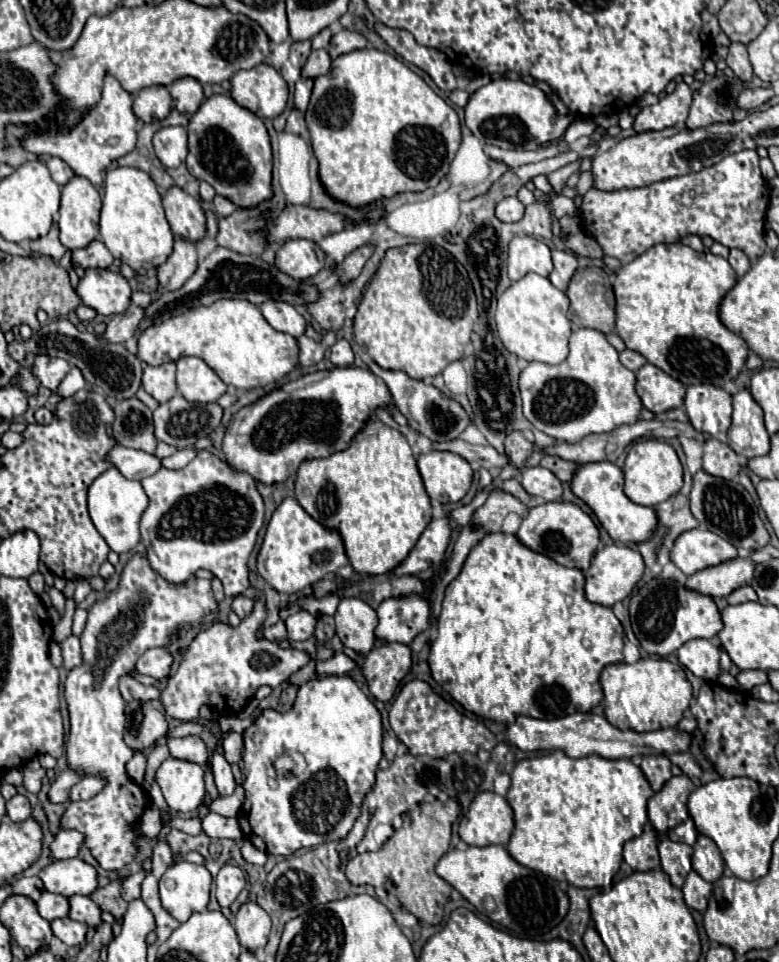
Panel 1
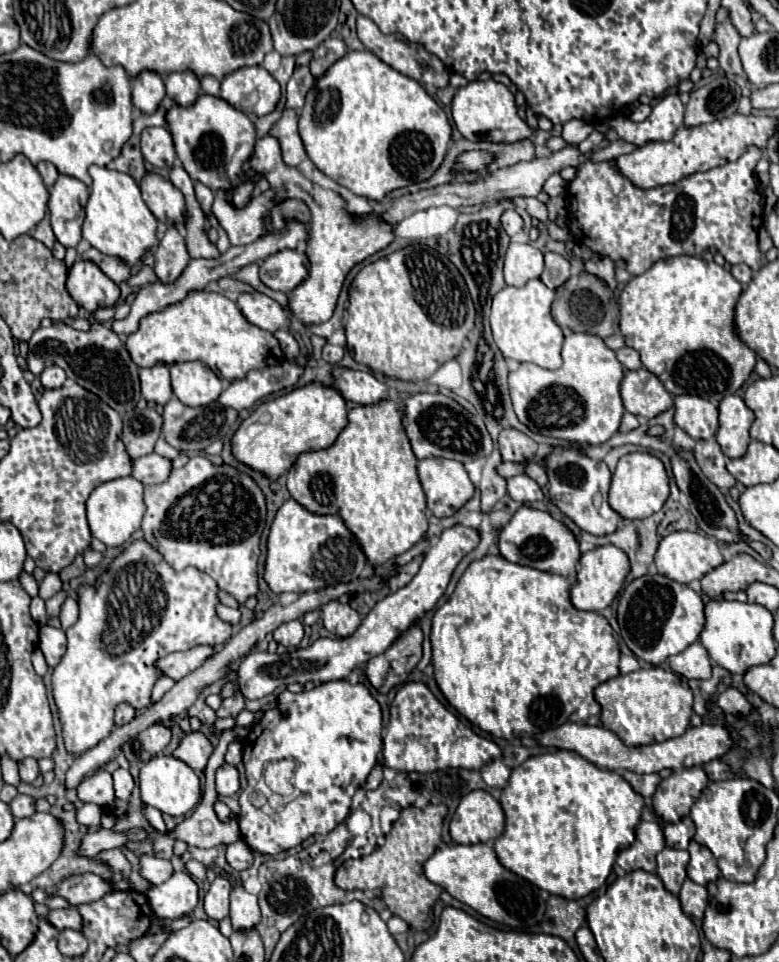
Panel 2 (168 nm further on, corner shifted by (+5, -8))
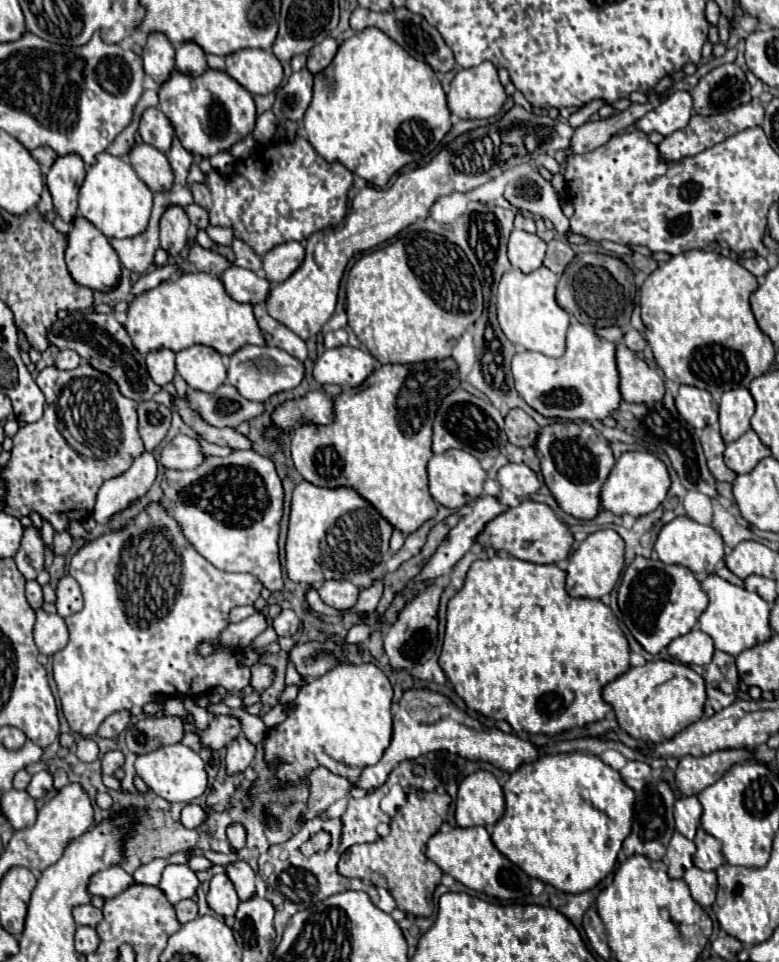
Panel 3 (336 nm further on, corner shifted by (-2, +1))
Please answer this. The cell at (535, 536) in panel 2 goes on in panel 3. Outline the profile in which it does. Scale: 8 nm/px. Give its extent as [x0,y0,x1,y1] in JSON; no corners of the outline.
[475,501,573,563]

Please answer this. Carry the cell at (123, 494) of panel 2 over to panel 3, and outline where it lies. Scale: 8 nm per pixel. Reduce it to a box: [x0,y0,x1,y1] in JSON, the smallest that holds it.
[93,453,157,523]

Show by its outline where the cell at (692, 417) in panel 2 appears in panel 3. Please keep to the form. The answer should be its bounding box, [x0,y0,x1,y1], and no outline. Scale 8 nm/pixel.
[675,385,717,429]

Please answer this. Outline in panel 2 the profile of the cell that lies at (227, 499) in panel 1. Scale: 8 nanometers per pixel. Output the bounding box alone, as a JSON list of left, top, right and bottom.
[144,456,266,604]

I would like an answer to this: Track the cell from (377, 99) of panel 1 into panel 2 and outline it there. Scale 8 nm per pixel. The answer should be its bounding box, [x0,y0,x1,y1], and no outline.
[298,50,452,202]

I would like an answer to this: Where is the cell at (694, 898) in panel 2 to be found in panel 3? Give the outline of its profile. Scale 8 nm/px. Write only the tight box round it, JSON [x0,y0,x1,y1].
[683,867,717,907]

